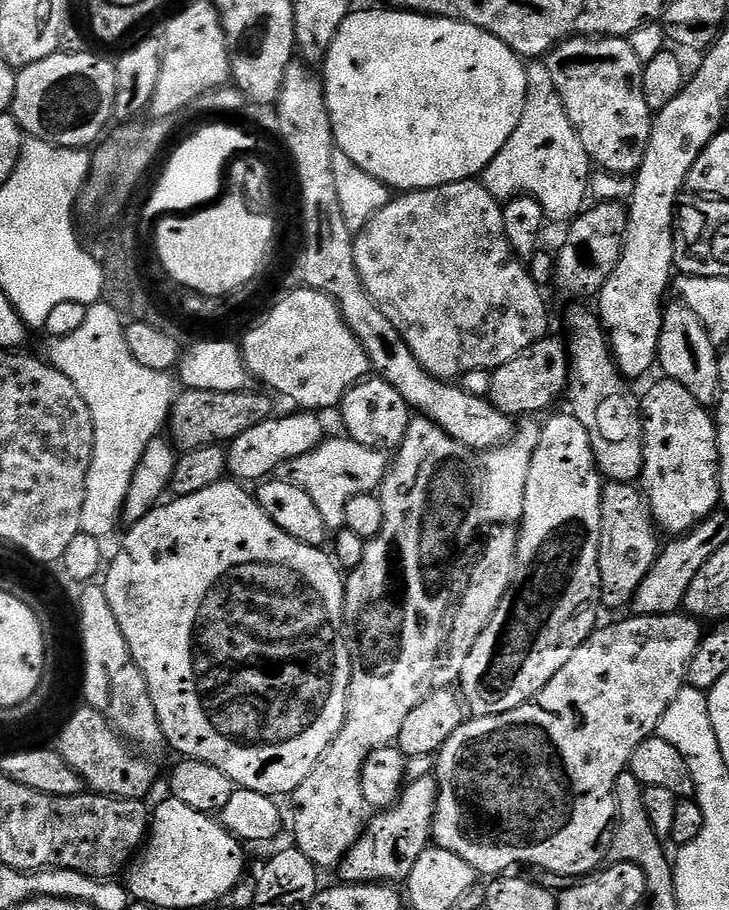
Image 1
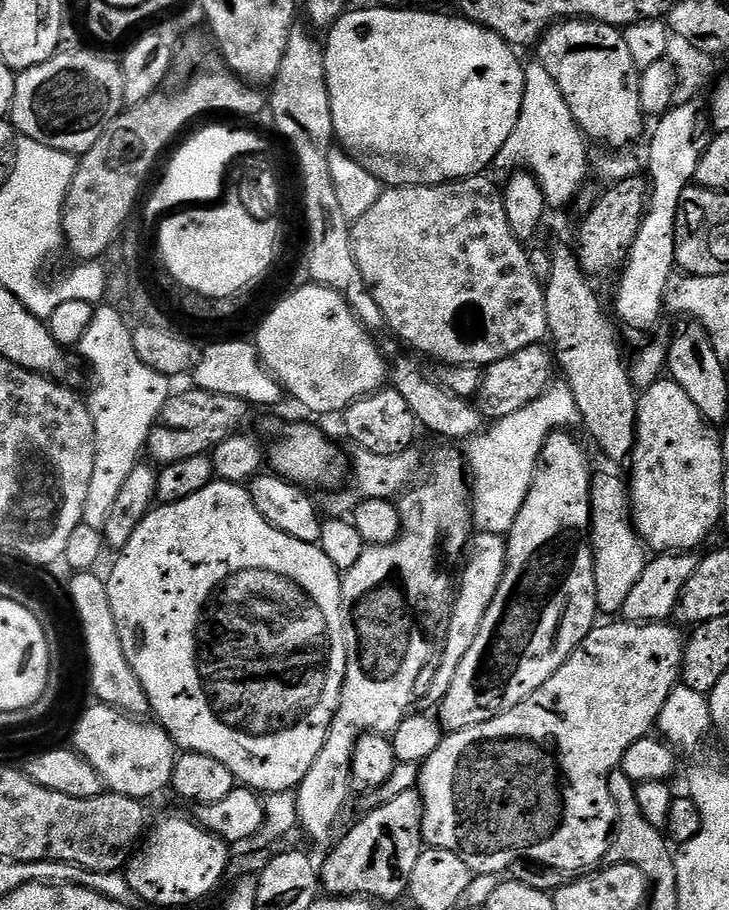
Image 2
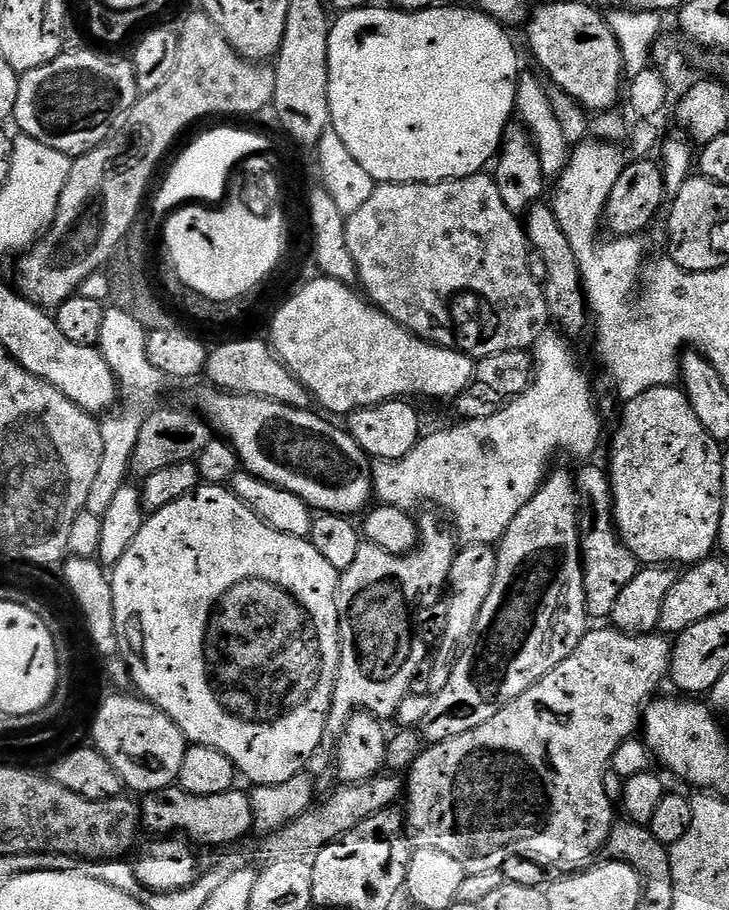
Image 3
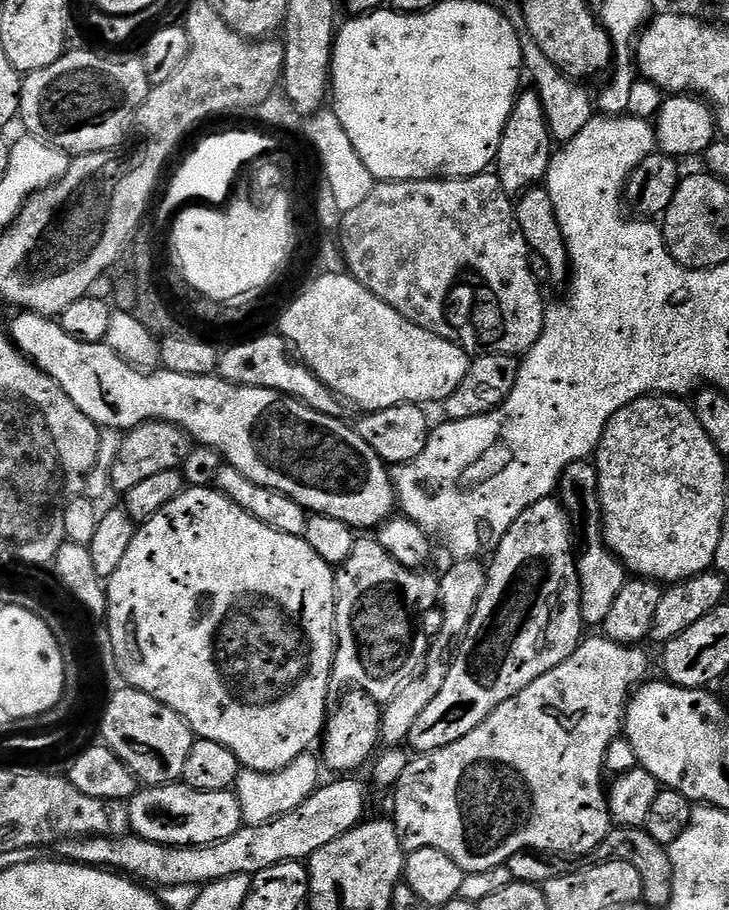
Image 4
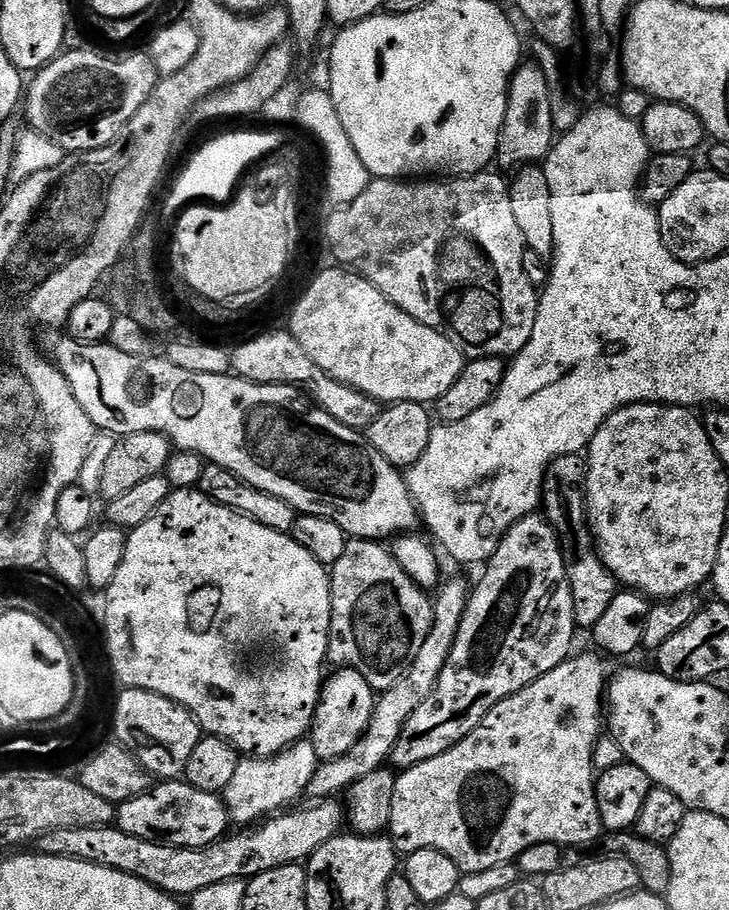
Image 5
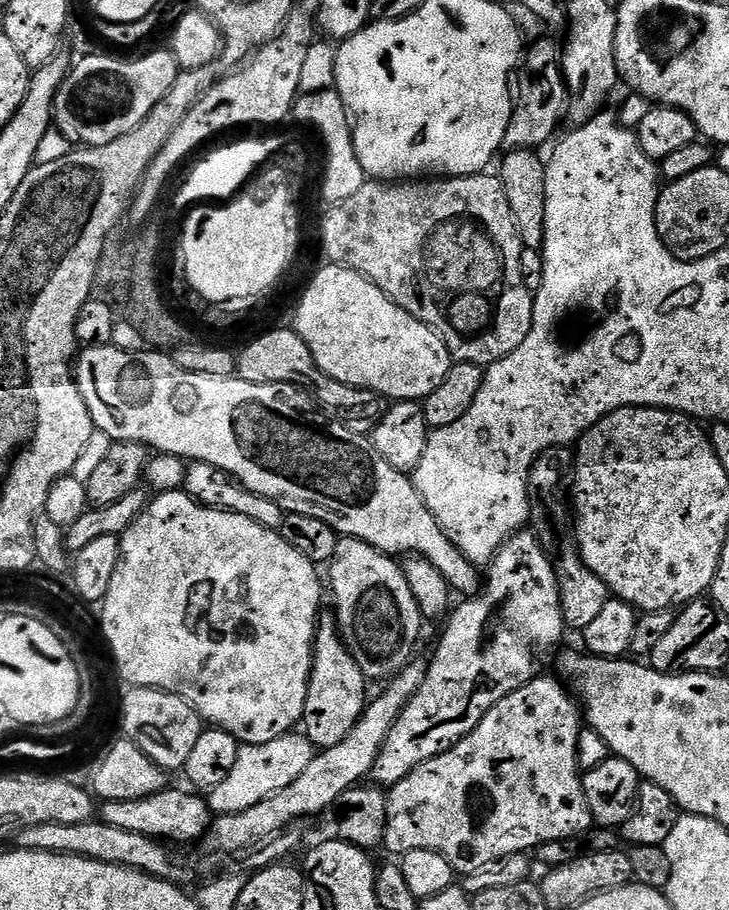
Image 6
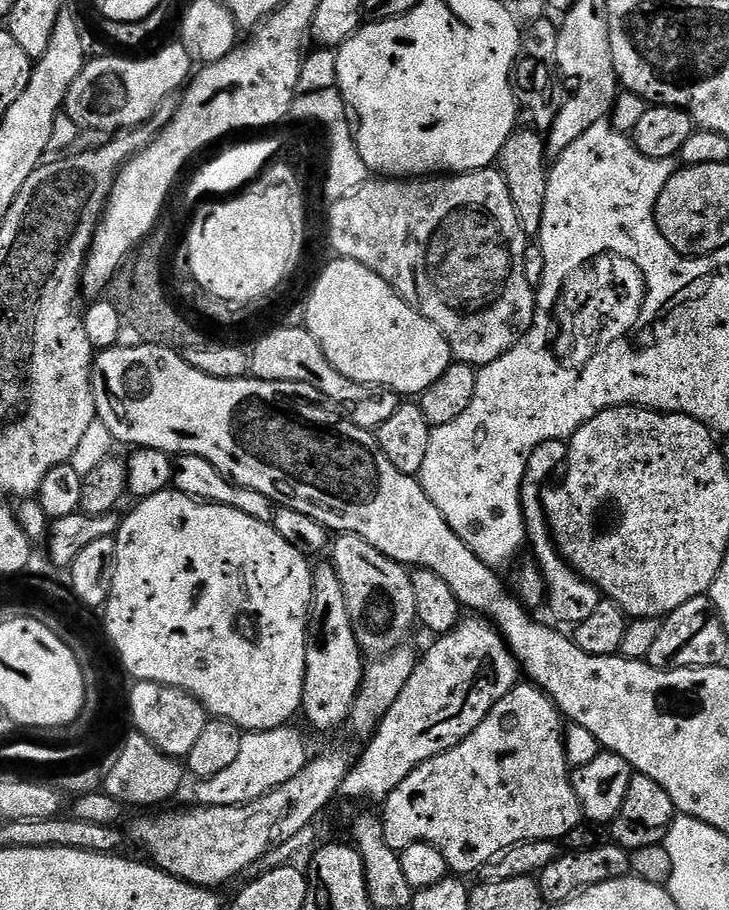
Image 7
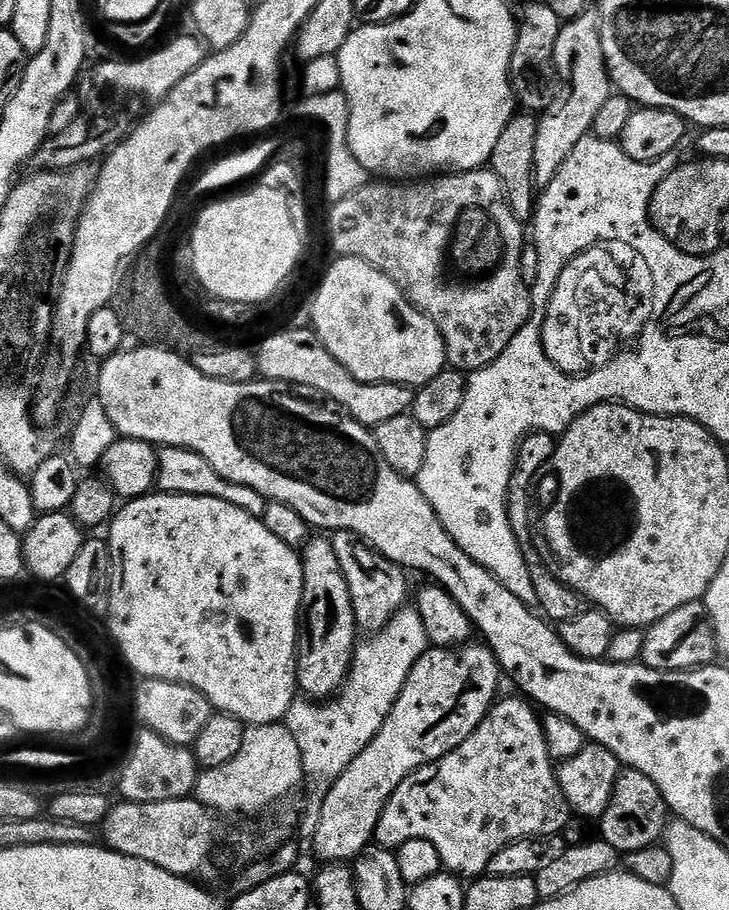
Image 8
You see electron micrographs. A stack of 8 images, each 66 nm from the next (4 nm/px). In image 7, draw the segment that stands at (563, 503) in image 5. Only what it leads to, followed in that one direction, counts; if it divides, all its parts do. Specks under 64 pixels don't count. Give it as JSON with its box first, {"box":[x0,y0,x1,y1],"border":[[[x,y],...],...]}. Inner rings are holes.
{"box":[520,440,602,626],"border":[[[562,440],[542,442],[542,446],[538,446],[535,450],[529,452],[526,474],[522,478],[522,486],[520,487],[520,505],[524,515],[524,531],[530,541],[530,548],[532,544],[532,552],[536,555],[534,563],[544,579],[546,608],[552,611],[552,616],[557,620],[557,622],[555,621],[557,625],[569,624],[569,626],[575,626],[586,622],[586,618],[591,618],[594,615],[594,610],[598,610],[602,597],[595,586],[589,580],[583,580],[569,566],[568,561],[560,555],[548,526],[548,517],[544,515],[544,501],[542,499],[542,493],[546,488],[544,483],[555,472],[557,475],[567,462],[568,446]]]}

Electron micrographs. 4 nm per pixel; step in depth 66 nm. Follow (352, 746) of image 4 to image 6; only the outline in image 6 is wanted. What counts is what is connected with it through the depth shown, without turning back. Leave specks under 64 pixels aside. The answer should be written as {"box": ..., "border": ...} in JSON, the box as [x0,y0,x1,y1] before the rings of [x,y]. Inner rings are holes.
{"box":[302,611,370,749],"border":[[[321,611],[320,618],[316,621],[316,637],[312,643],[312,673],[302,721],[303,735],[307,736],[313,749],[338,746],[338,742],[342,742],[342,738],[346,738],[350,730],[354,730],[370,703],[368,687],[370,684],[364,671],[360,669],[358,662],[354,662],[350,650],[344,644],[335,611]]]}

